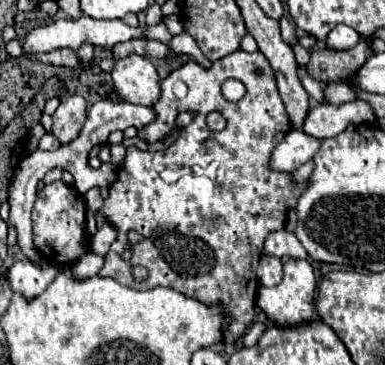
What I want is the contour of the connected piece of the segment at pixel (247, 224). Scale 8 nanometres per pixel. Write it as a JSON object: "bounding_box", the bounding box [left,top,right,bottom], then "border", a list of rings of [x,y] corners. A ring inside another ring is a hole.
{"bounding_box":[99,50,307,342],"border":[[[235,50],[227,58],[213,62],[211,68],[203,68],[195,60],[189,60],[181,68],[173,70],[165,80],[161,80],[161,98],[153,108],[157,112],[157,120],[139,130],[139,138],[147,144],[153,144],[167,136],[175,128],[175,118],[181,112],[195,112],[195,118],[189,126],[179,130],[179,138],[167,150],[145,152],[137,146],[127,148],[127,156],[117,172],[117,182],[109,186],[109,196],[105,198],[103,206],[105,220],[111,222],[111,226],[115,226],[119,234],[105,256],[105,264],[99,276],[115,278],[119,284],[135,290],[169,286],[203,304],[219,304],[223,308],[223,316],[229,320],[225,332],[221,334],[221,342],[237,342],[255,318],[255,296],[259,288],[255,268],[263,252],[263,242],[271,232],[277,232],[285,226],[287,212],[297,206],[299,194],[307,190],[307,182],[297,184],[293,180],[293,174],[275,172],[267,166],[275,146],[283,142],[283,138],[291,130],[283,100],[277,92],[273,68],[259,50],[253,54]],[[225,78],[235,78],[247,84],[247,94],[235,104],[227,102],[221,94],[221,84],[225,82]],[[209,112],[221,112],[227,120],[227,126],[221,132],[209,130],[205,122]],[[129,232],[137,232],[141,240],[133,244],[133,256],[129,262],[125,262],[123,250],[129,244]],[[137,264],[149,270],[149,280],[133,280],[131,268]]]}

